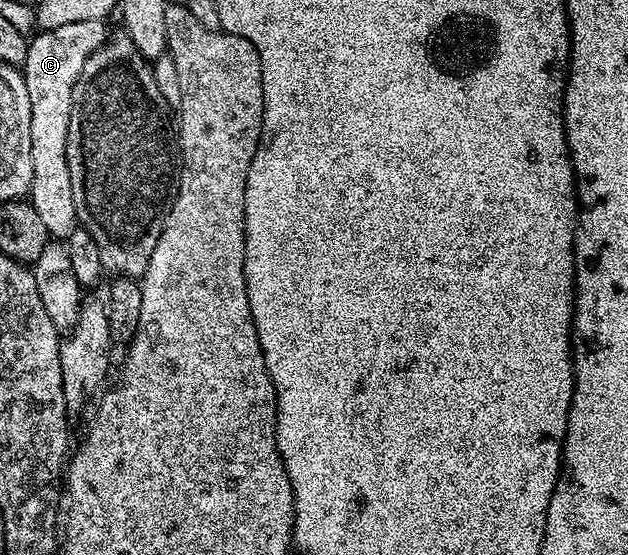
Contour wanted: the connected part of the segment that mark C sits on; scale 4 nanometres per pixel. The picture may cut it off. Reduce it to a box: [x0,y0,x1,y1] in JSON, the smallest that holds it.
[23,24,101,240]

